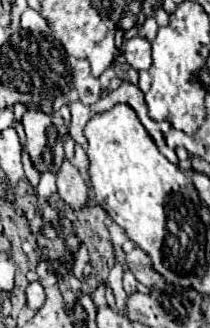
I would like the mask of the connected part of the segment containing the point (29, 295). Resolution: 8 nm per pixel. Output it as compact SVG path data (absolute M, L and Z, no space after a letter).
M38 281L30 283L28 289L26 289L26 303L28 303L28 307L38 311L44 305L44 299L46 299L46 293L44 293L42 285Z

